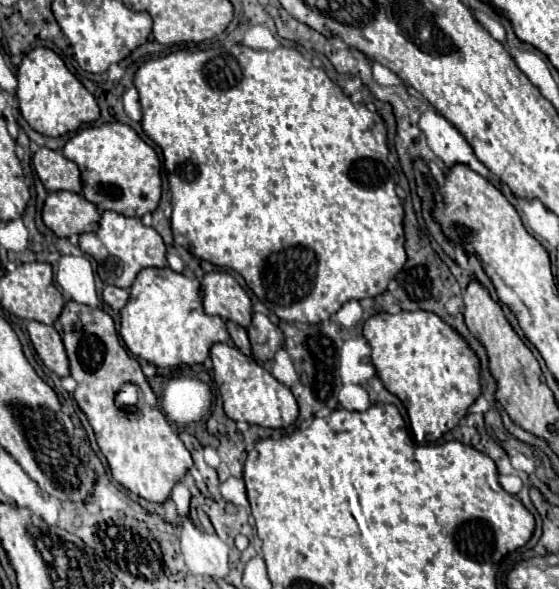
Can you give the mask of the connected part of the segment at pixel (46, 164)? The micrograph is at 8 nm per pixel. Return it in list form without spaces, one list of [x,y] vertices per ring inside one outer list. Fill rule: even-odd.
[[[40,148],[32,156],[32,160],[34,160],[38,178],[42,180],[44,188],[48,192],[58,192],[58,190],[68,190],[68,192],[76,192],[76,194],[82,192],[80,170],[62,152],[56,152],[50,148]]]

